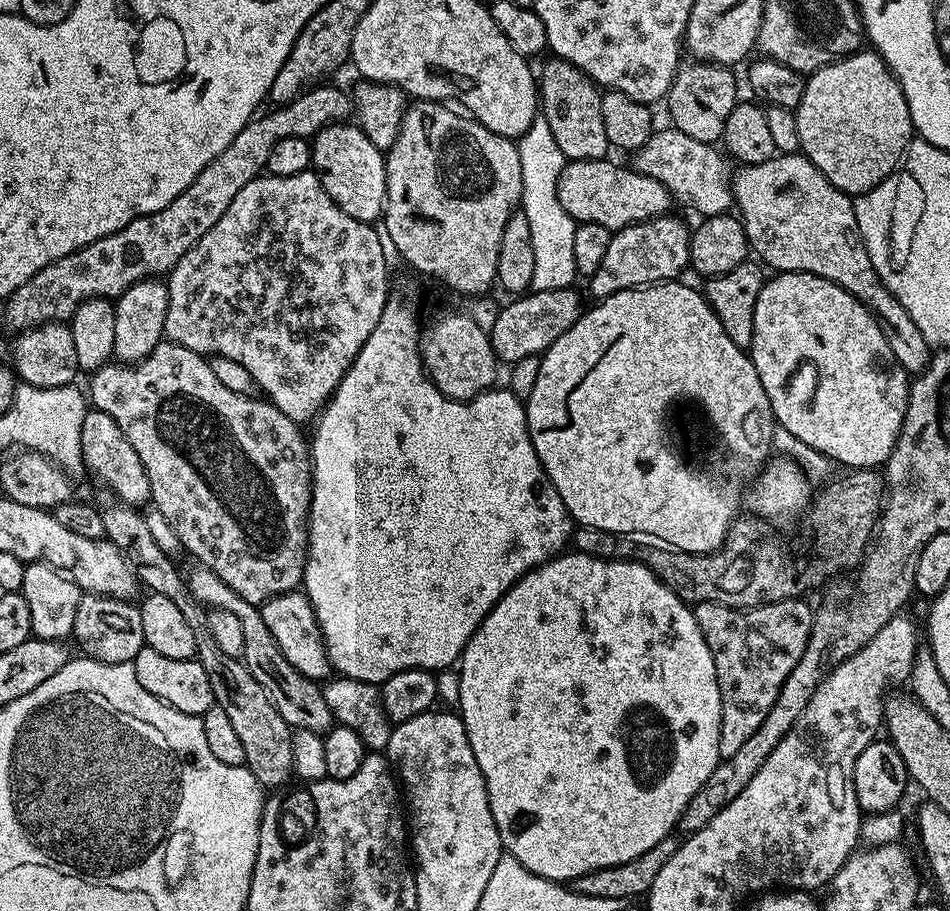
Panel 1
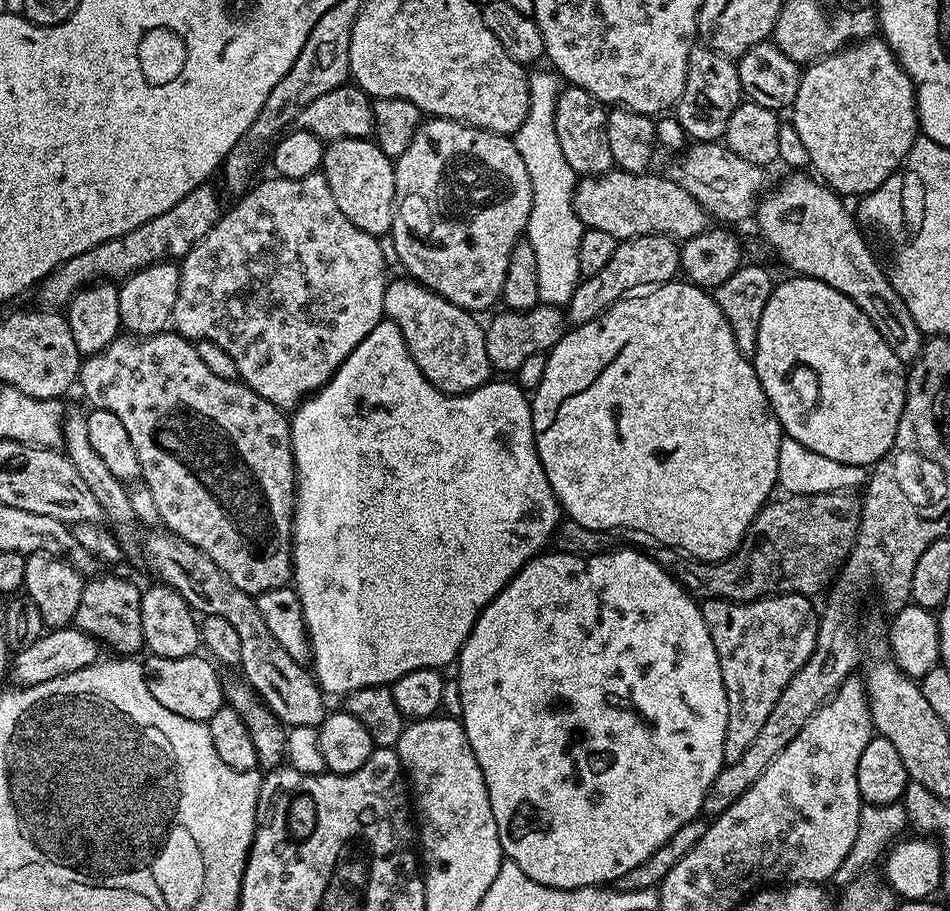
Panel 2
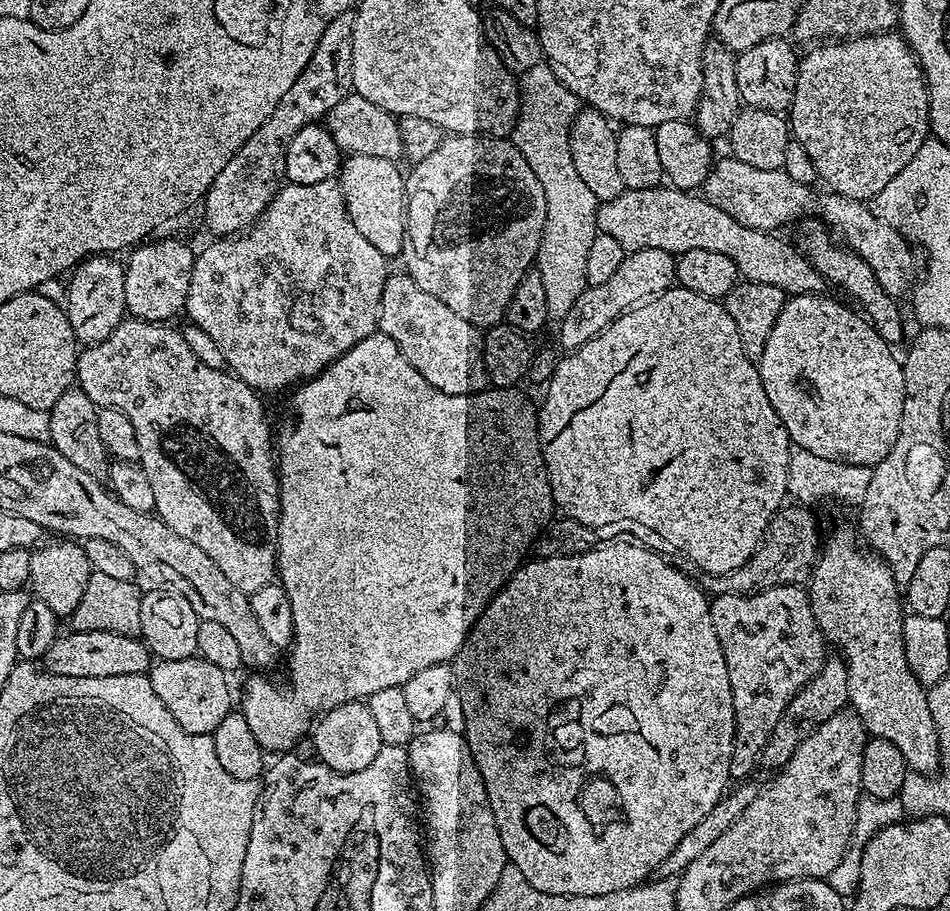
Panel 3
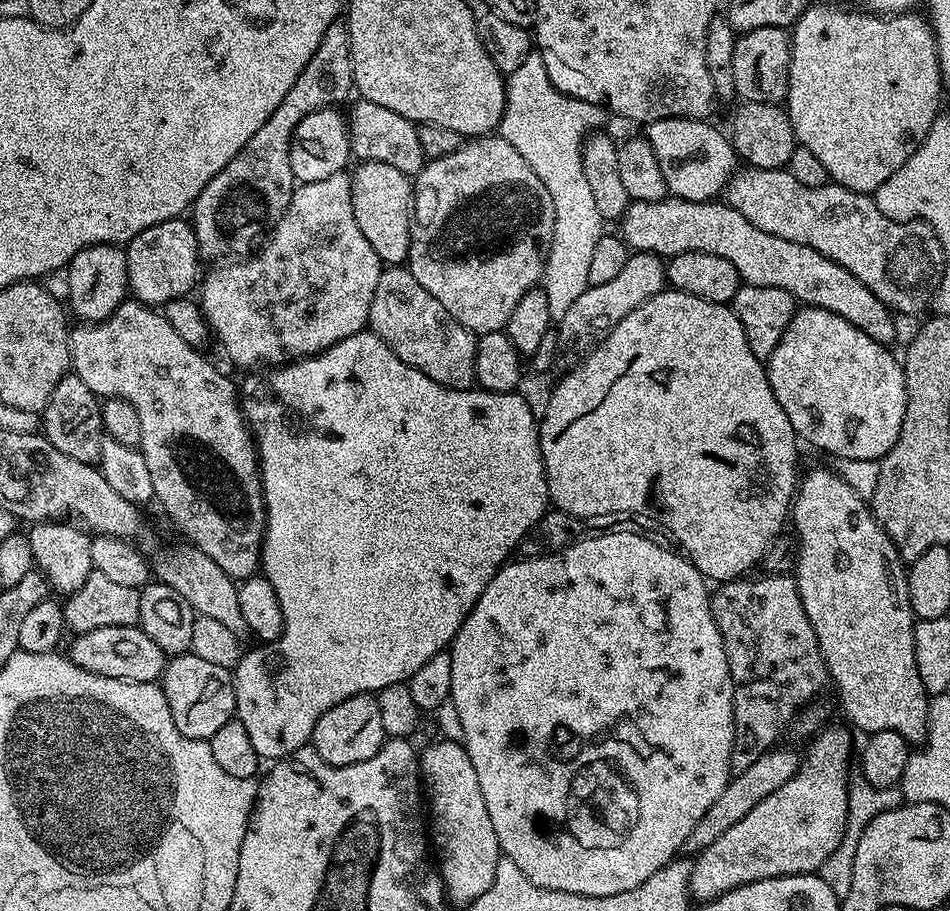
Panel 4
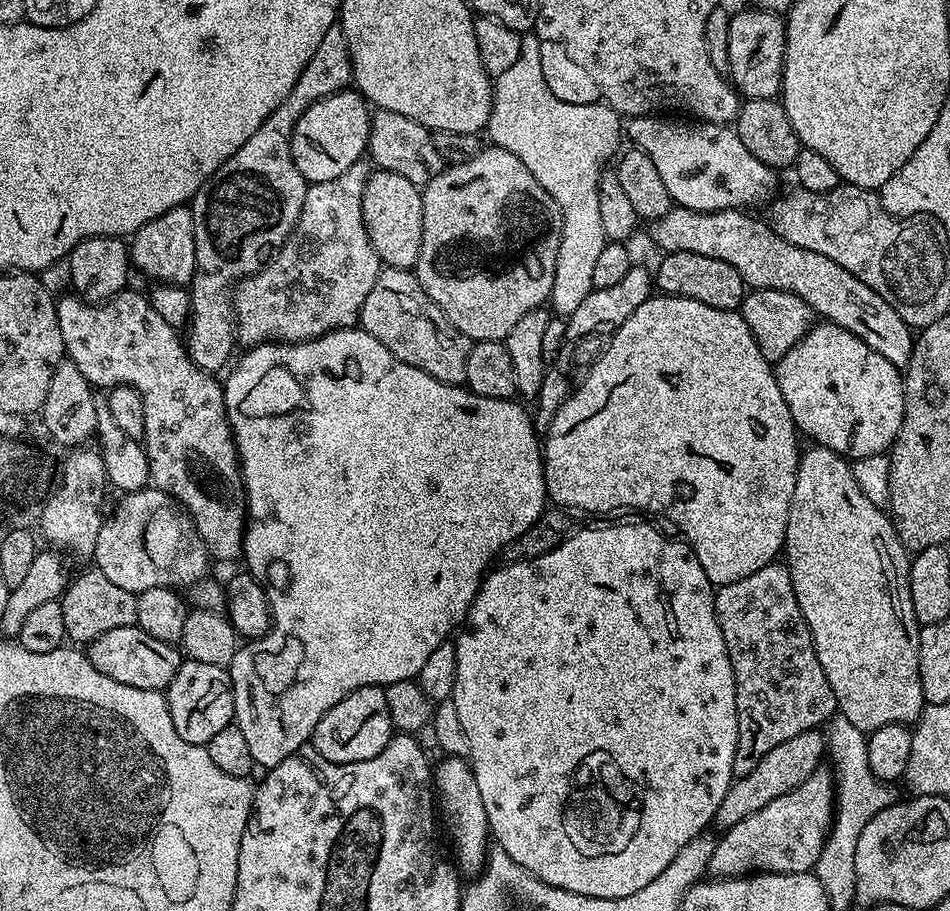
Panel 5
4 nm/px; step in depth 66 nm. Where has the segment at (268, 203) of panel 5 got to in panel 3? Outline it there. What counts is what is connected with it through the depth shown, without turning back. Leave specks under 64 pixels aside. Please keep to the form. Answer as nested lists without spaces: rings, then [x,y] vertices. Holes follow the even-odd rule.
[[[347,15],[336,16],[322,30],[314,52],[294,84],[278,98],[262,126],[242,142],[234,158],[230,158],[230,162],[222,166],[218,178],[214,178],[202,201],[204,224],[213,232],[213,237],[237,235],[259,218],[278,191],[276,179],[281,179],[284,149],[290,138],[294,138],[302,126],[327,115],[329,109],[348,95],[351,74],[352,22]]]

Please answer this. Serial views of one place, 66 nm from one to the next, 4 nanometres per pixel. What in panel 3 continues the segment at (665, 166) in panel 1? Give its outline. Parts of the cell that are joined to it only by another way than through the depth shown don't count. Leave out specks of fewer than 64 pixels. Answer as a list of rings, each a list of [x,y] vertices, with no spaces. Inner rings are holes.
[[[735,158],[727,159],[717,159],[709,168],[702,185],[702,195],[718,206],[718,210],[726,210],[734,222],[742,222],[742,226],[750,226],[754,230],[775,233],[780,230],[776,228],[815,210],[813,189],[802,182],[794,182],[794,178],[790,178],[783,168],[758,170],[758,166],[746,166],[746,162]]]

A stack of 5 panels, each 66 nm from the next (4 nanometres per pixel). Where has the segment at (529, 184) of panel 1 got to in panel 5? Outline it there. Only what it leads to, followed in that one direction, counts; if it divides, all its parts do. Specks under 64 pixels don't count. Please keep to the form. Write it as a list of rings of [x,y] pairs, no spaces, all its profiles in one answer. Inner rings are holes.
[[[528,34],[522,39],[522,50],[518,58],[502,75],[495,77],[492,90],[492,113],[488,119],[486,136],[491,143],[502,150],[510,150],[514,158],[522,158],[522,166],[538,178],[542,190],[549,192],[560,207],[564,219],[558,258],[554,270],[554,286],[550,297],[550,308],[557,317],[567,318],[578,310],[578,305],[594,291],[594,265],[602,254],[606,237],[602,230],[602,213],[598,211],[598,190],[600,174],[605,171],[608,159],[617,155],[616,147],[622,140],[622,117],[606,104],[567,104],[562,102],[546,86],[542,78],[542,50],[535,35]]]

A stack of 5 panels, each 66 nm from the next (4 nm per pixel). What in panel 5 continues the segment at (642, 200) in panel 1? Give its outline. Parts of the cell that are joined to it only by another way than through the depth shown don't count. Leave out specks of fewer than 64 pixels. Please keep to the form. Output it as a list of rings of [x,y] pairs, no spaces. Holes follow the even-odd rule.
[[[673,206],[661,220],[651,225],[652,240],[664,254],[706,254],[706,258],[730,262],[730,266],[742,274],[749,289],[769,288],[798,294],[798,298],[802,298],[802,302],[806,302],[806,306],[810,306],[817,317],[829,324],[842,326],[842,330],[850,330],[850,334],[862,338],[870,350],[878,350],[878,354],[882,354],[882,358],[890,363],[907,365],[914,343],[913,329],[908,327],[898,310],[894,310],[894,306],[882,298],[882,294],[874,294],[866,282],[854,278],[850,270],[842,270],[838,262],[830,262],[830,258],[814,254],[814,250],[802,250],[802,246],[786,242],[786,238],[779,236],[771,223],[763,219],[755,220],[746,213],[734,208],[699,212]]]

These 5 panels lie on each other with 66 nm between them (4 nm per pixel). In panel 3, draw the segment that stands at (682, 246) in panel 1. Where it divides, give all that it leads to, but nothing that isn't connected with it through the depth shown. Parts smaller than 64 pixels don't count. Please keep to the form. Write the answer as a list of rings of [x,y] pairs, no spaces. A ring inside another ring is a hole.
[[[642,248],[637,252],[627,253],[618,270],[614,270],[614,274],[606,278],[606,282],[585,288],[582,294],[578,294],[574,306],[570,306],[570,310],[559,317],[559,347],[564,347],[564,350],[580,348],[590,337],[601,332],[629,308],[673,287],[675,279],[676,256],[673,253],[658,248]]]

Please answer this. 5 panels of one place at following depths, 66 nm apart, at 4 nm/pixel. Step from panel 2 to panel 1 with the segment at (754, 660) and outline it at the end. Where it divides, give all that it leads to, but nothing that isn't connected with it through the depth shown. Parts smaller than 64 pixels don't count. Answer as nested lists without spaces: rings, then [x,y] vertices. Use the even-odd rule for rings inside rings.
[[[793,598],[757,608],[731,608],[718,602],[695,605],[698,630],[702,630],[706,646],[710,646],[722,698],[722,722],[718,734],[721,760],[730,758],[730,754],[736,753],[742,742],[762,726],[762,718],[770,714],[770,706],[774,706],[782,682],[786,682],[790,670],[798,666],[798,658],[802,658],[802,650],[806,650],[812,629],[814,608],[806,601]]]

